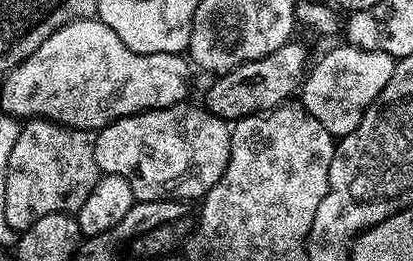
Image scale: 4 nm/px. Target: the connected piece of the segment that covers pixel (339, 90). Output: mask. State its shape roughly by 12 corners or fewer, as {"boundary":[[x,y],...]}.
{"boundary":[[340,44],[308,70],[300,104],[337,139],[357,130],[395,64]]}

